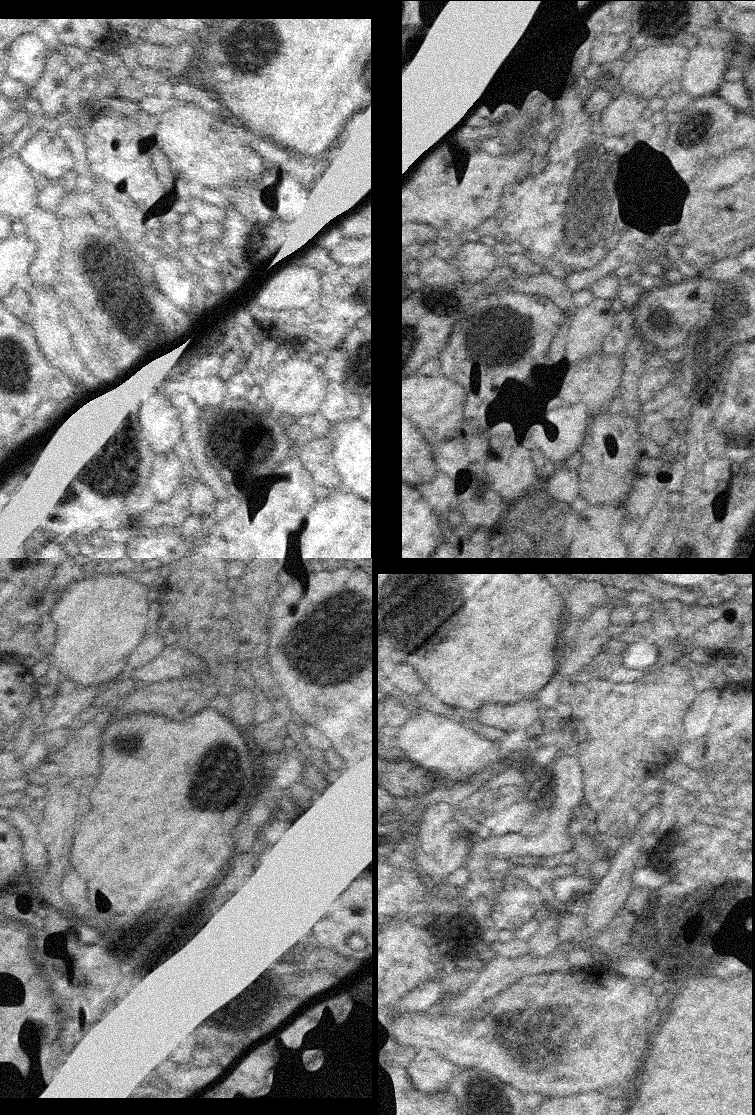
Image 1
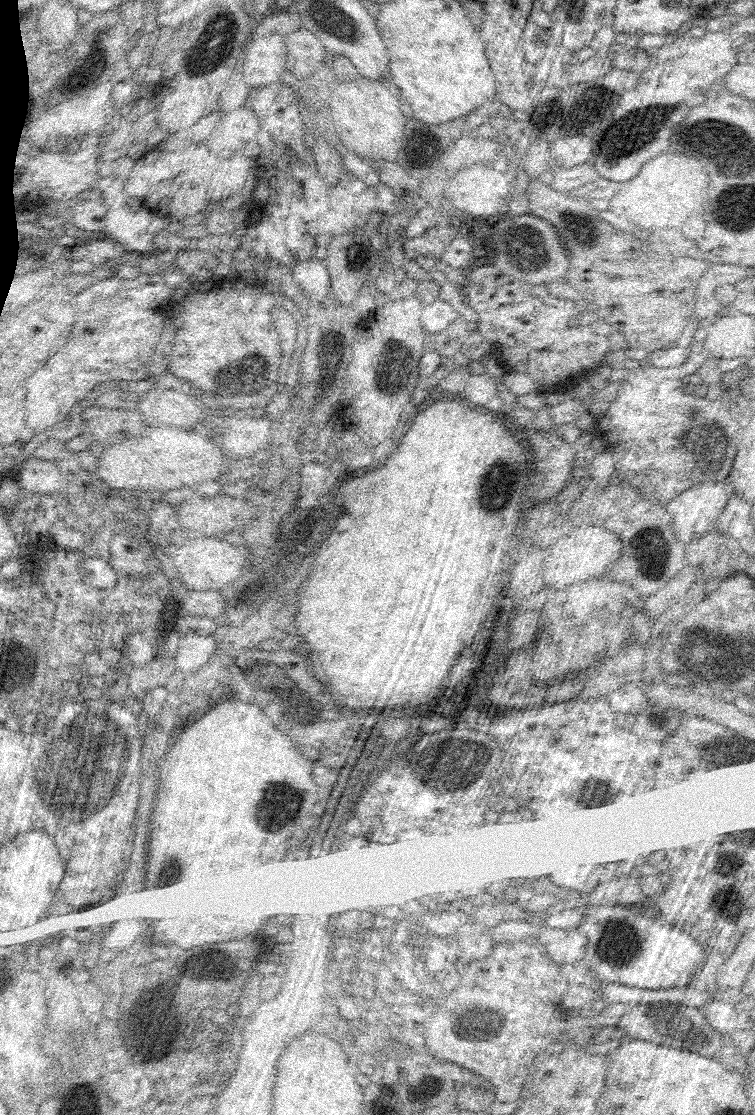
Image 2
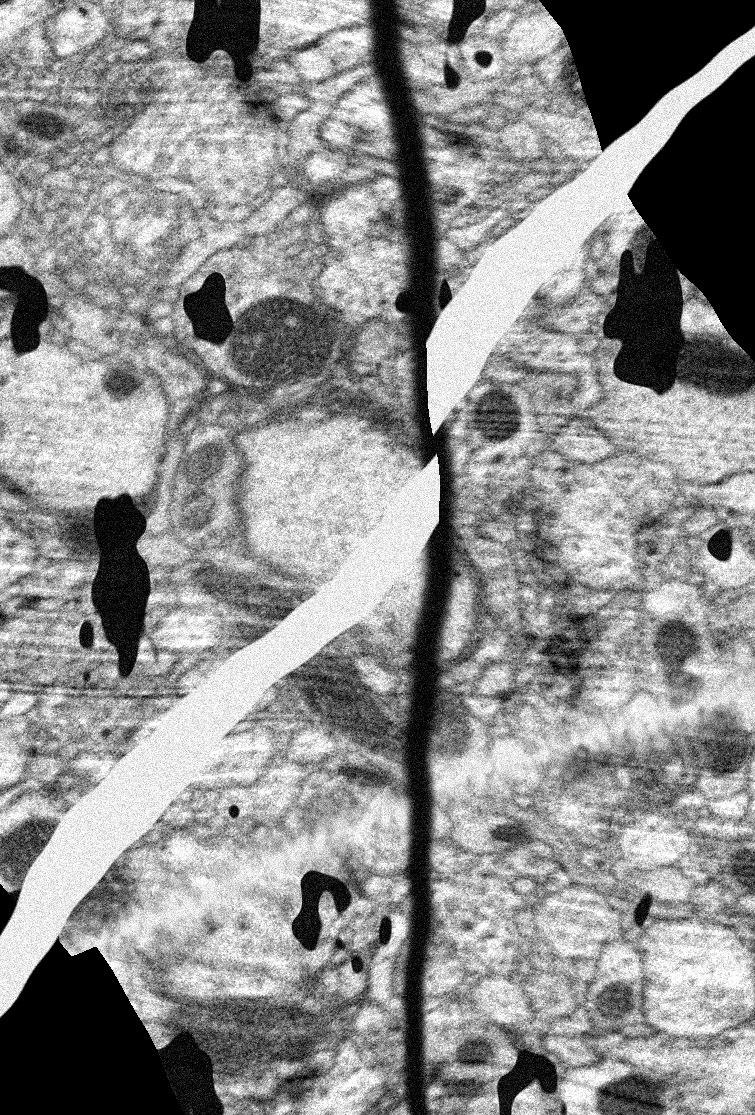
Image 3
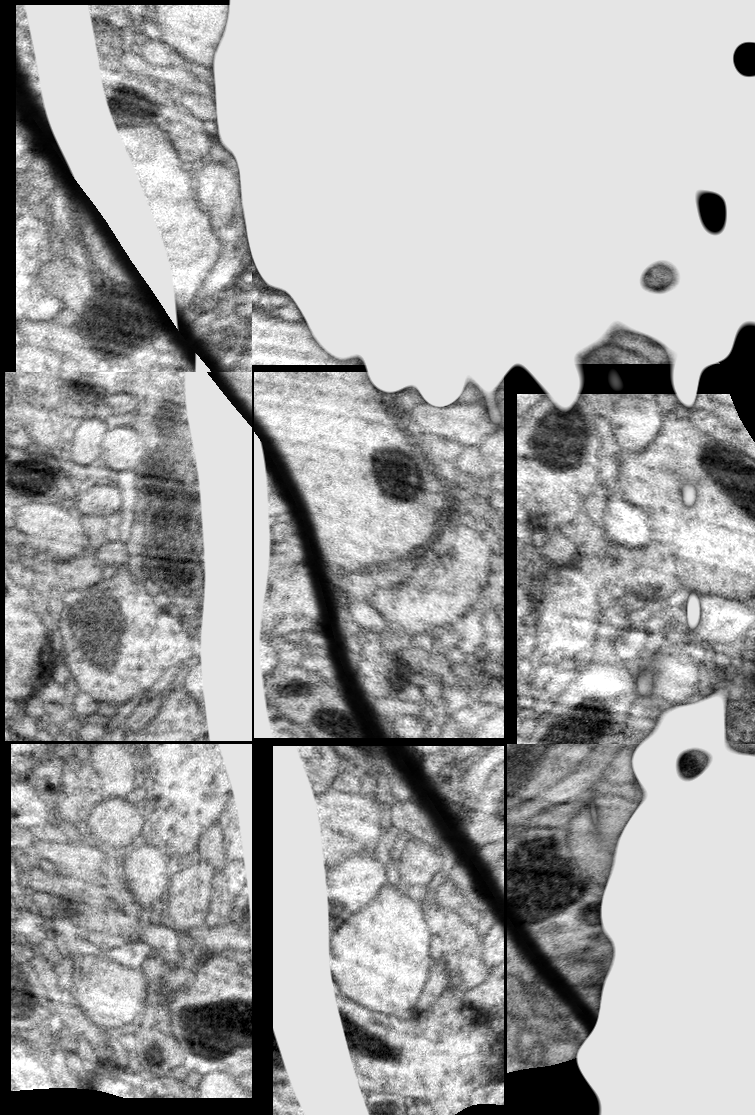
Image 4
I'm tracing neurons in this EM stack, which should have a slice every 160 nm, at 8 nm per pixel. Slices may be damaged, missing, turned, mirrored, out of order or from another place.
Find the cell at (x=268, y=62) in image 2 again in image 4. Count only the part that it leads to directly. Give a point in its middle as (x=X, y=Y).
(x=148, y=876)

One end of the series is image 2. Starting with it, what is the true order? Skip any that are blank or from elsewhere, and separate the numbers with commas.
2, 3, 4, 1

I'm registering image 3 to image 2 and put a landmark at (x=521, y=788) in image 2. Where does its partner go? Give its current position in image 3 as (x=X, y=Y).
(x=332, y=281)

